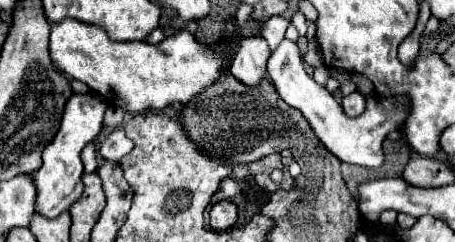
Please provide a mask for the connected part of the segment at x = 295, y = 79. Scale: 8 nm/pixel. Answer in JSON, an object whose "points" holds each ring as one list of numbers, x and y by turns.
{"points":[[283,40,279,48,271,54,267,72,279,92,279,96,295,110,303,114,303,118,309,122,317,138,325,144,329,152,333,152,341,162,347,164,357,164,357,166,367,166,367,168,379,168,383,164,383,140,391,130,397,130,401,122,409,114,409,100,407,98,369,98,367,110,357,116,349,118,337,98,329,94,323,86,319,86,305,70,299,48,295,42]]}

